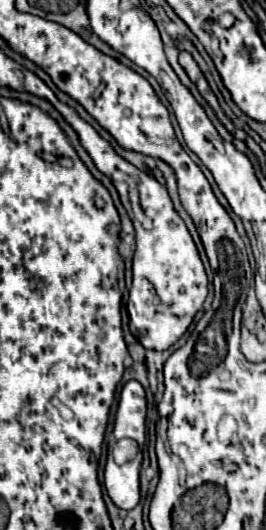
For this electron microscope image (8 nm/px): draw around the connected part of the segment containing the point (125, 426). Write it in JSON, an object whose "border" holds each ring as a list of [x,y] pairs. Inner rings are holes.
{"border":[[[131,380],[123,386],[121,398],[119,398],[118,410],[112,431],[112,445],[122,438],[135,440],[142,448],[146,442],[146,393],[137,380]]]}

